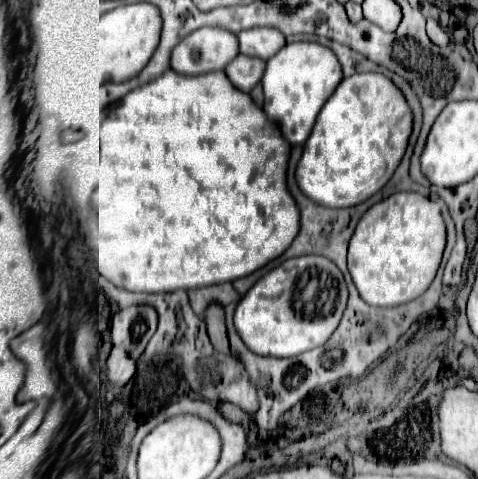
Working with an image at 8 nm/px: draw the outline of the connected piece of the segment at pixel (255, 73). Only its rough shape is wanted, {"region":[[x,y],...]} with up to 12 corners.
{"region":[[240,55],[224,71],[236,89],[250,93],[266,61]]}

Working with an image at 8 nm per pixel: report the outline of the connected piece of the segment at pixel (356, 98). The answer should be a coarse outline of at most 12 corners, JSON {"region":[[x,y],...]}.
{"region":[[382,73],[346,77],[296,167],[354,207],[400,165],[412,109]]}

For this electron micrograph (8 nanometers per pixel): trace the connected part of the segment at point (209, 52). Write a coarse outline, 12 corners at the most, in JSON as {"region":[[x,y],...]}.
{"region":[[202,27],[172,51],[184,75],[222,71],[240,53],[236,35]]}

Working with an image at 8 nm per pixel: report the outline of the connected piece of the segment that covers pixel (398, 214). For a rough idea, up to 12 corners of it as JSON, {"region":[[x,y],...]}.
{"region":[[400,191],[348,247],[360,297],[418,299],[446,247],[440,205]]}

